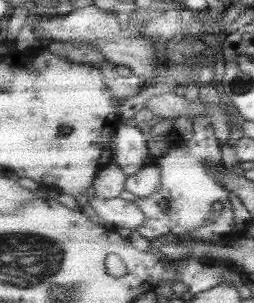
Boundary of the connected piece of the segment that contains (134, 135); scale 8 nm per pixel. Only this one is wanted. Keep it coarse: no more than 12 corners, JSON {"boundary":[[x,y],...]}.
{"boundary":[[133,123],[119,125],[109,159],[129,177],[151,163],[147,135]]}

